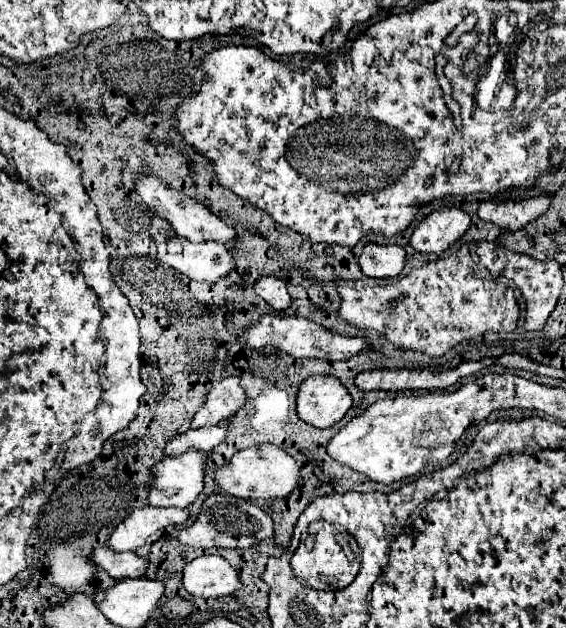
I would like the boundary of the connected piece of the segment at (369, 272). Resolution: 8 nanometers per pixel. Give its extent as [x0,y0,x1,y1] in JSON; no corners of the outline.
[359,244,405,278]

